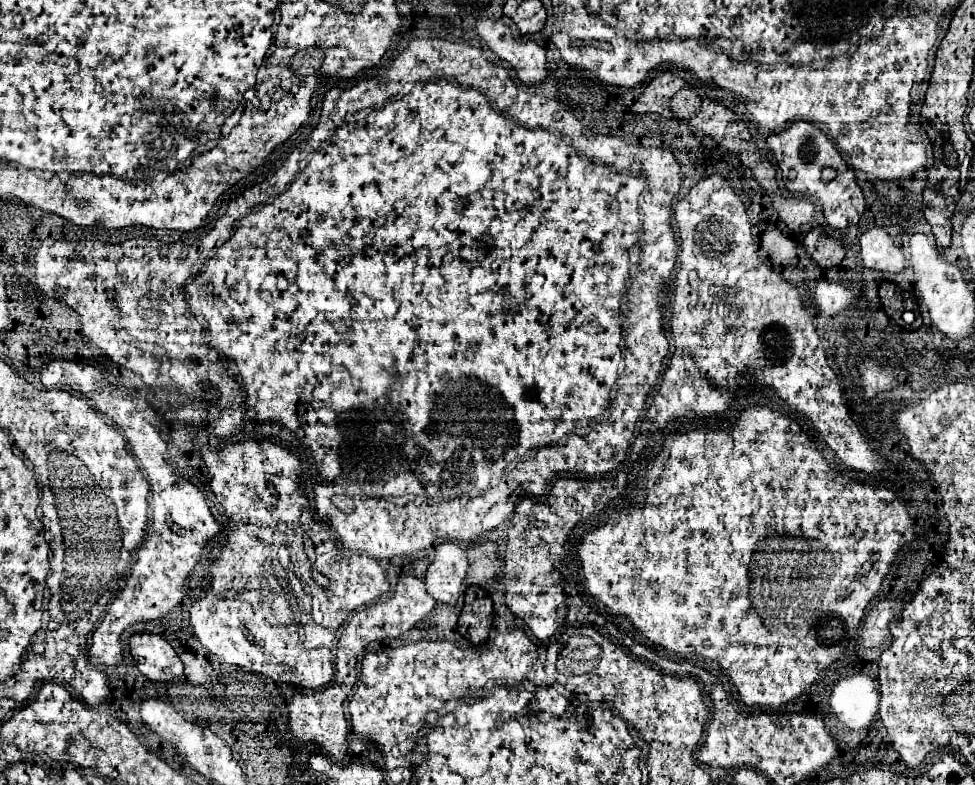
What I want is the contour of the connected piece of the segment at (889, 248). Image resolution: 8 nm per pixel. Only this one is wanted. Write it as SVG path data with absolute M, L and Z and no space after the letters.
M872 227L870 231L860 235L860 255L864 267L868 269L880 269L890 273L898 273L904 269L902 251L880 227Z

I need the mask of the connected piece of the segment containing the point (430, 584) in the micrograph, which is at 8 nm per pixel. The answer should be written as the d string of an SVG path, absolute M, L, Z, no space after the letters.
M442 543L436 547L436 555L428 565L424 577L426 591L438 601L454 605L458 601L460 583L466 575L468 559L466 553L454 543Z

